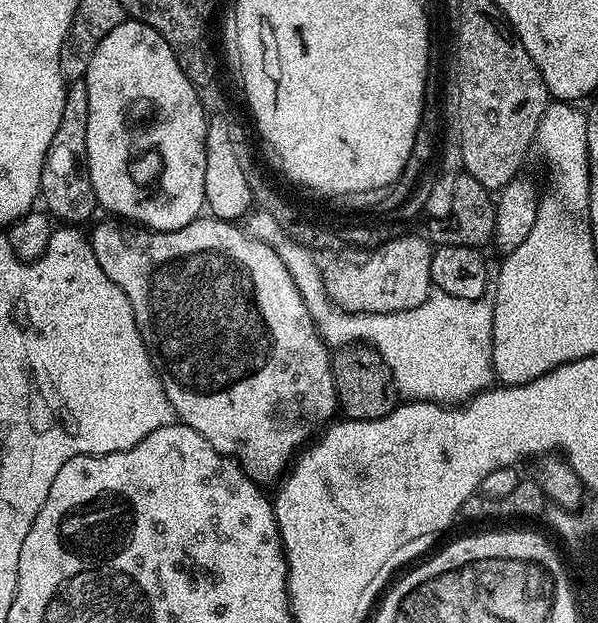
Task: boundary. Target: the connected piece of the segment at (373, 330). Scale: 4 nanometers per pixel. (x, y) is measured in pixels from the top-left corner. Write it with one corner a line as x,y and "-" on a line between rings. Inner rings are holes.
257,212
250,217
250,220
252,219
251,228
249,227
250,235
278,250
281,262
286,266
287,273
293,278
303,299
303,305
307,307
311,320
315,323
315,331
319,333
319,338
324,344
335,350
358,343
377,349
381,358
385,358
385,362
393,374
395,388
400,397
406,398
408,401
430,400
433,404
459,406
470,400
471,397
479,395
480,392
486,392
488,388
492,387
491,347
493,346
493,310
495,306
490,299
470,300
469,298
432,294
425,302
421,302
421,306
404,312
386,312
385,314
344,312
328,298
323,285
323,271
318,268
318,262
311,258
309,250
299,244
288,246
289,240
280,221
278,219
275,221
267,212

